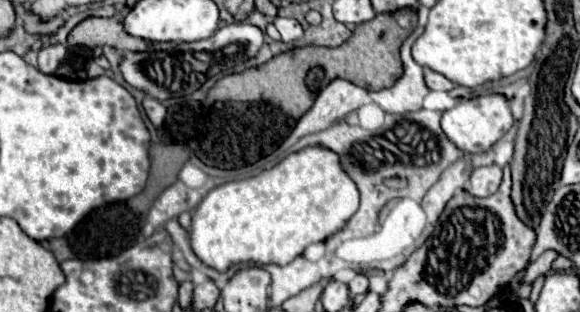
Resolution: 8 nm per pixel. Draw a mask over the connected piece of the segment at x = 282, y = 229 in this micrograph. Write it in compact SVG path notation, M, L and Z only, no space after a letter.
M320 145L306 147L272 169L212 189L192 215L190 243L198 259L218 271L232 263L286 265L310 243L334 235L358 211L358 203L358 187L342 169L340 157Z

